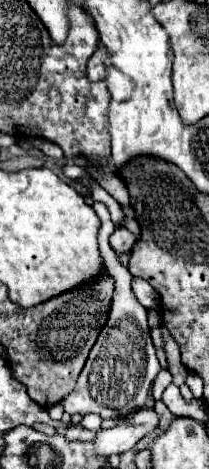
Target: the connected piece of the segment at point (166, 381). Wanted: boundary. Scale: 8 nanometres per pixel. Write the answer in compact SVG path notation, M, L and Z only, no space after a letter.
M161 370L159 376L157 376L155 382L153 382L153 398L159 400L161 394L163 394L163 390L165 390L169 384L171 384L171 374L169 374L167 370Z

